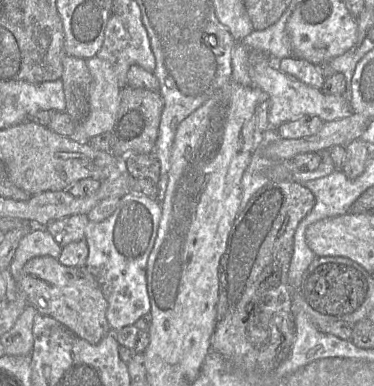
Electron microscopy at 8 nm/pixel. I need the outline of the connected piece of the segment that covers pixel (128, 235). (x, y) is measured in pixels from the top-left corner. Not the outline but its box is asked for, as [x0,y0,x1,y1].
[84,192,161,331]

